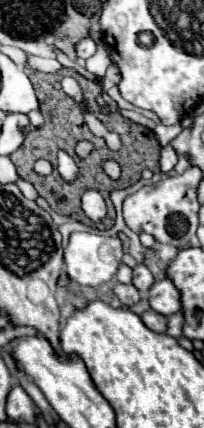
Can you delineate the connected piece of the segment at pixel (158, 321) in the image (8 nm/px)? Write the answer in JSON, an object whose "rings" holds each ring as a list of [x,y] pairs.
{"rings":[[[143,312],[141,314],[141,320],[143,320],[143,324],[149,328],[149,330],[153,330],[153,332],[165,332],[165,328],[167,328],[167,318],[165,316],[161,316],[161,314],[155,314],[155,312]]]}

